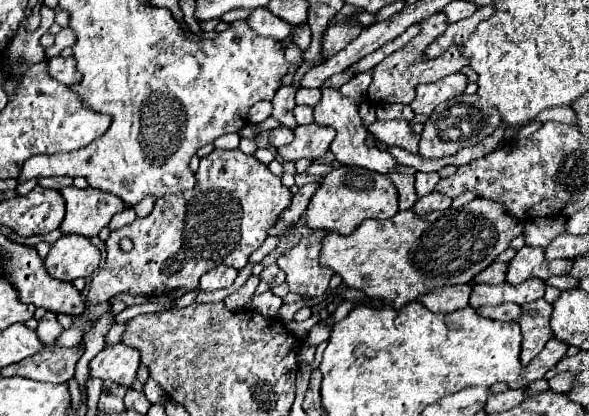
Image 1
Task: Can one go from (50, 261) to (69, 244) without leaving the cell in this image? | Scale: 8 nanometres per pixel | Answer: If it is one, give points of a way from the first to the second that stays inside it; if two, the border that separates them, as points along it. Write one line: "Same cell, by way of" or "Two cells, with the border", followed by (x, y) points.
Same cell, by way of (59, 252)

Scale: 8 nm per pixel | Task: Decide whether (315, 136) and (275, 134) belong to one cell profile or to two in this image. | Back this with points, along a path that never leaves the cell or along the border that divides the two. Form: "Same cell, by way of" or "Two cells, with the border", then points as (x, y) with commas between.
Two cells, with the border (276, 151), (280, 147), (288, 146), (294, 140), (293, 131)

